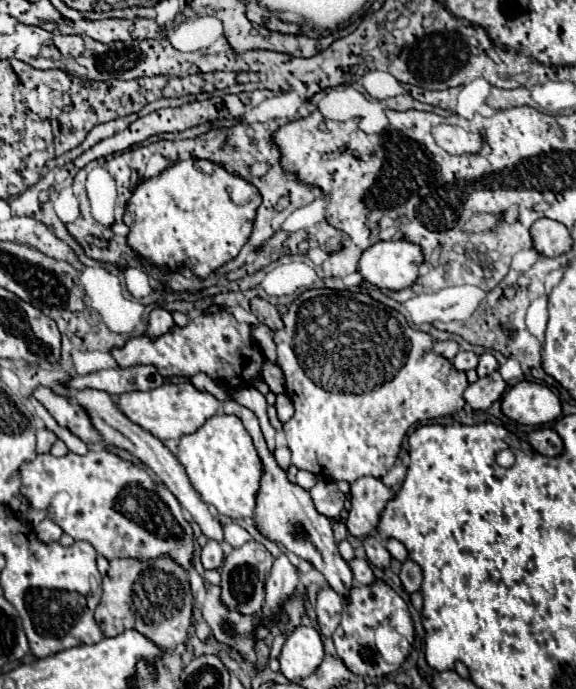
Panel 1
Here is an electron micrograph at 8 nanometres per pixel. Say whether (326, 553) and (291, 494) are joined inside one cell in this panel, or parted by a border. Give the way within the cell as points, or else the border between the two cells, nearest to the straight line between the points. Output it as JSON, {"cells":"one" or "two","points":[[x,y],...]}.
{"cells":"one","points":[[323,548]]}

